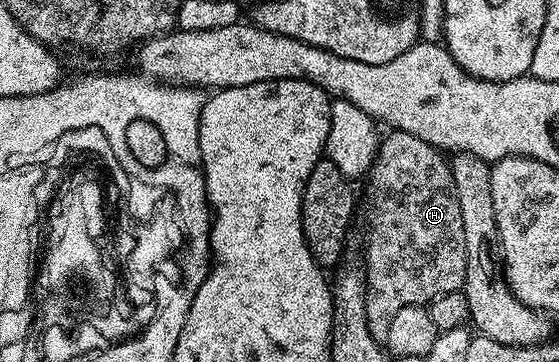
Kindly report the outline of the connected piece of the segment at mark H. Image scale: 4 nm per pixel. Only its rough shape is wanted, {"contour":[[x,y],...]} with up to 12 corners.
{"contour":[[381,136],[366,183],[366,312],[466,282],[447,156]]}

